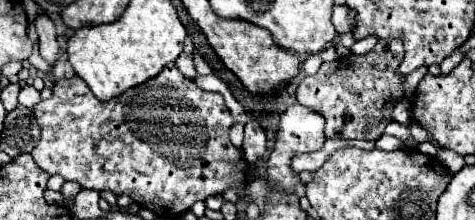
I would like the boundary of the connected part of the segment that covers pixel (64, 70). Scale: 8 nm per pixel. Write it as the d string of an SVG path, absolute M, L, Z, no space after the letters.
M57 62L55 66L53 66L53 72L51 72L55 78L75 78L75 70L73 70L73 66L69 64L69 62Z

